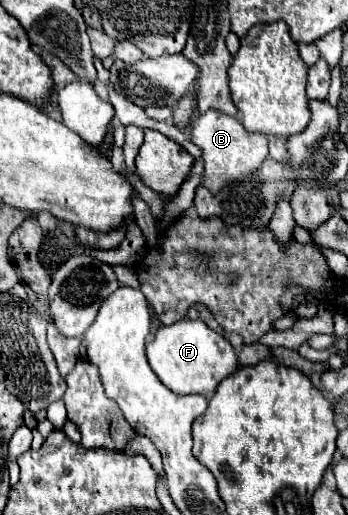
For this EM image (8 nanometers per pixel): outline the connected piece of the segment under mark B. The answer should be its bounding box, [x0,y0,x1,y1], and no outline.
[192,110,268,194]

